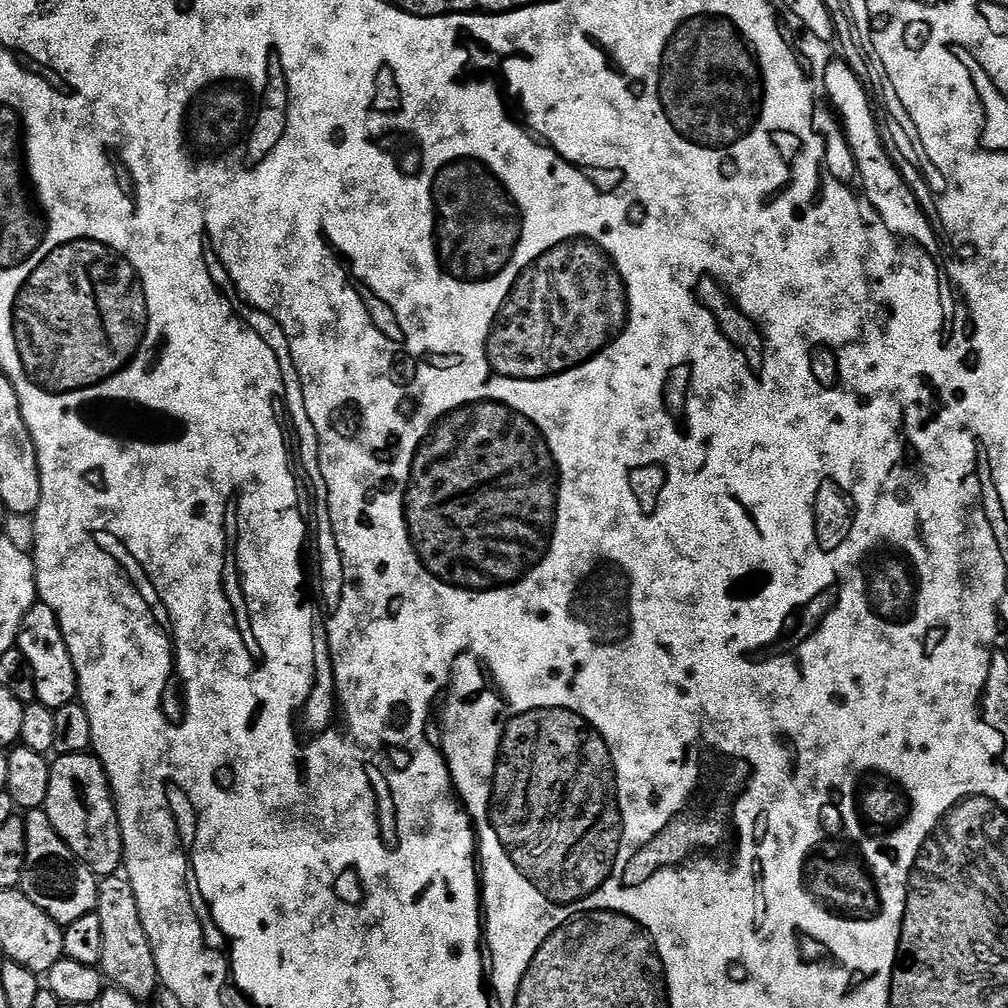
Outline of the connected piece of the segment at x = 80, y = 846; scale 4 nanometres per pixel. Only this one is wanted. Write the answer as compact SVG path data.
M88 752L56 756L50 767L50 790L46 794L43 811L48 813L54 830L97 877L117 875L124 862L124 843L108 773L95 755Z

